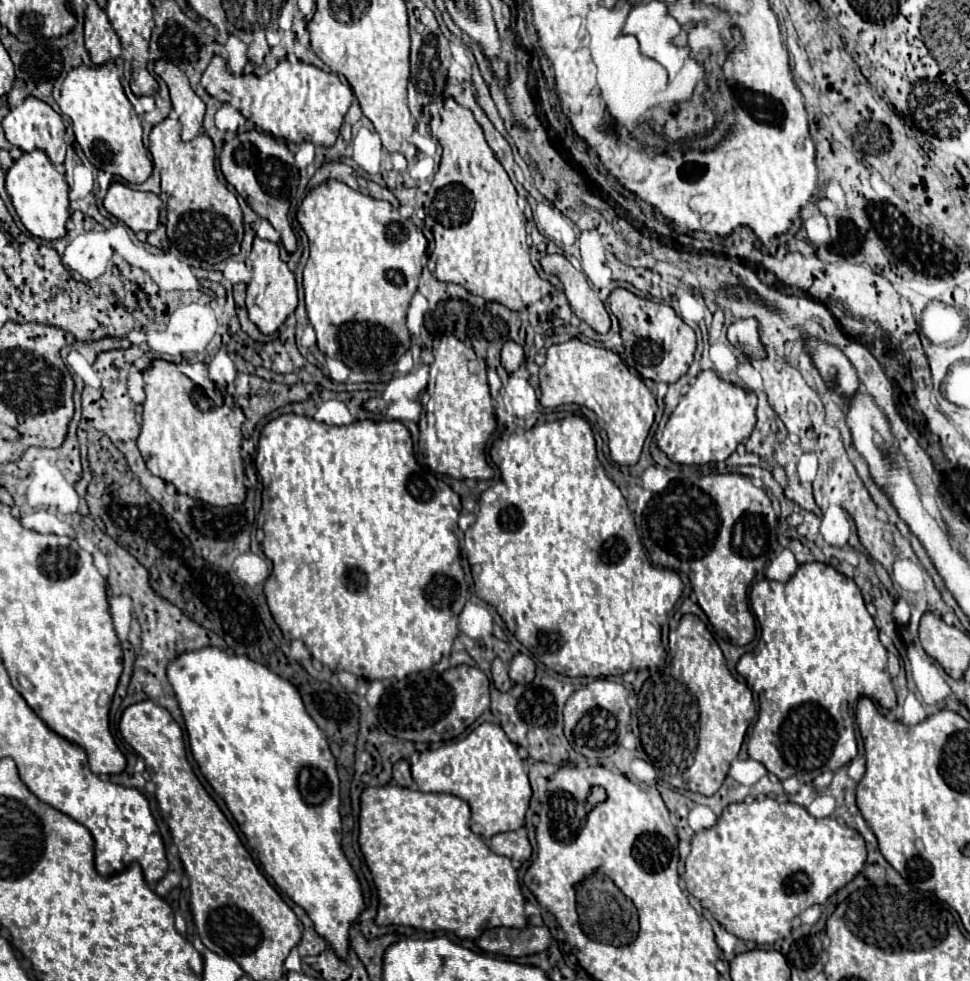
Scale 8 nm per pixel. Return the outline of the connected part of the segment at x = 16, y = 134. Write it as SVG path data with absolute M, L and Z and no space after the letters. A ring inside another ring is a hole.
M27 97L23 105L9 111L9 115L3 119L3 129L5 129L5 139L11 145L19 147L21 151L41 149L47 153L53 165L59 165L65 161L67 145L63 139L65 137L63 117L57 111L53 111L45 101L37 97Z

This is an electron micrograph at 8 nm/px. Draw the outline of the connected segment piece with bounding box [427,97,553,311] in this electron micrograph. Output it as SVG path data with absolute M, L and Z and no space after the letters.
M445 99L435 137L443 147L441 165L431 185L433 197L427 205L427 213L435 221L435 249L431 253L437 261L435 277L463 285L469 293L497 301L511 311L537 303L553 291L553 285L541 279L529 261L525 215L517 205L517 191L487 145L473 113L457 105L455 99Z

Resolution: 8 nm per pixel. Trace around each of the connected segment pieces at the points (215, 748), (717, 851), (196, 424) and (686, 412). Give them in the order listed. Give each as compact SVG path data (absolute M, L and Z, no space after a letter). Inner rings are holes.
M205 647L179 655L167 667L167 679L177 695L191 755L213 791L233 813L247 845L257 853L265 873L299 907L305 909L315 931L331 943L337 957L347 959L349 929L365 909L361 885L341 849L339 777L327 737L307 715L297 689L247 657L227 655L223 649Z
M765 797L765 799L753 801L753 803L731 803L729 807L723 809L723 815L717 819L715 827L709 827L707 831L695 833L695 837L693 837L693 841L691 841L691 853L689 853L689 857L687 857L687 861L685 861L687 871L685 871L683 877L685 877L685 883L687 883L687 891L689 891L693 897L697 897L697 899L701 901L701 905L703 905L705 909L709 909L711 915L713 915L729 933L737 935L737 937L743 939L743 941L755 941L755 943L759 943L759 945L771 945L771 943L775 943L777 939L781 939L781 937L785 937L787 933L791 933L791 927L793 927L791 921L793 921L793 917L801 915L801 913L803 913L807 907L811 907L811 905L821 905L821 903L825 903L825 901L827 901L831 895L835 895L841 887L845 887L849 881L853 881L853 879L861 873L861 869L865 867L865 859L867 859L865 841L863 841L863 837L861 837L855 829L839 823L839 821L833 819L833 817L829 817L829 819L815 819L815 817L811 817L811 815L805 811L805 807L801 807L801 805L797 805L797 803L791 803L791 801L779 803L779 801L771 799L771 797Z
M157 359L149 367L143 371L147 399L143 403L143 423L137 437L137 447L147 469L193 499L217 507L241 505L245 501L241 456L243 411L229 393L211 393L211 403L207 403L207 397L205 401L195 401L191 397L195 383L181 371L175 371L175 363Z
M701 371L669 417L663 437L659 439L659 449L671 461L681 465L725 461L737 449L737 445L751 437L757 423L755 409L757 395L753 391L731 387L731 383L725 383L713 371Z

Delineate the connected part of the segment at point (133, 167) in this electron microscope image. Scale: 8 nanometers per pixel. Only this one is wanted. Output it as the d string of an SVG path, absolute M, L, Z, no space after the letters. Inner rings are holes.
M107 61L101 67L81 65L73 69L61 85L57 105L61 107L63 115L71 117L77 143L97 169L119 175L129 183L143 183L129 184L132 189L160 194L160 173L153 170L152 157L147 148L152 127L166 117L161 117L152 96L138 97L133 94L128 81L123 78L123 71L113 61ZM137 115L143 120L143 141L141 121Z

